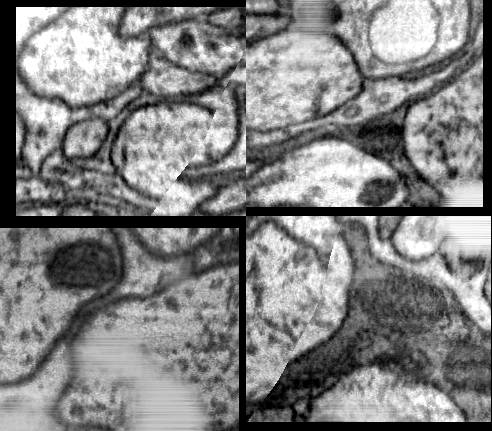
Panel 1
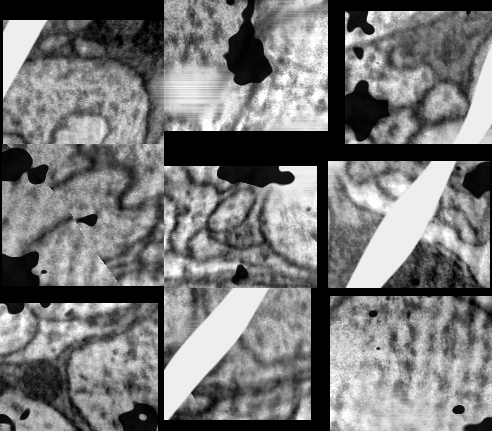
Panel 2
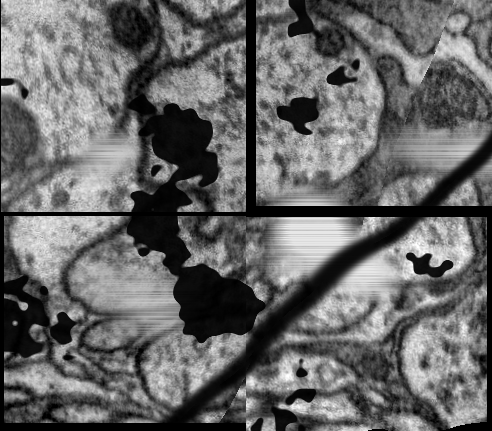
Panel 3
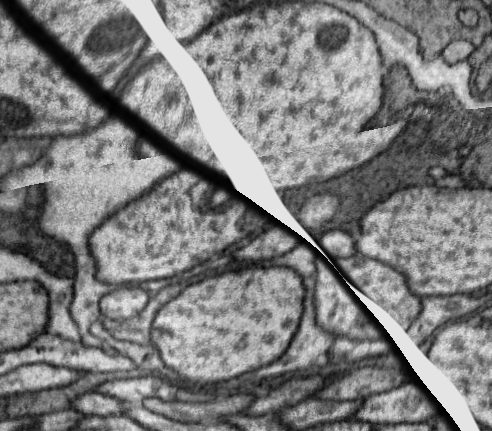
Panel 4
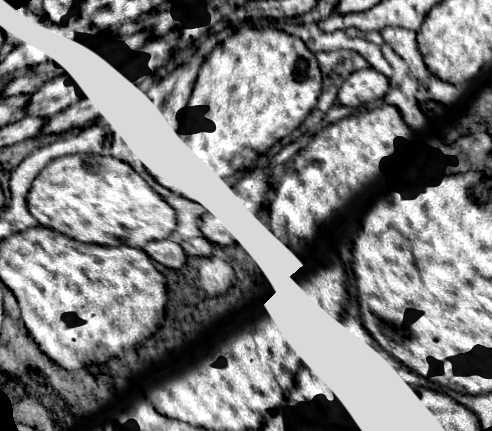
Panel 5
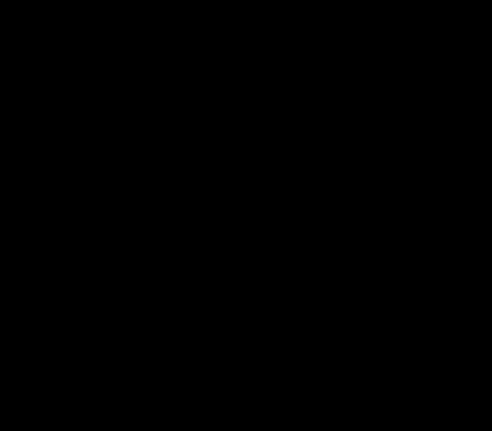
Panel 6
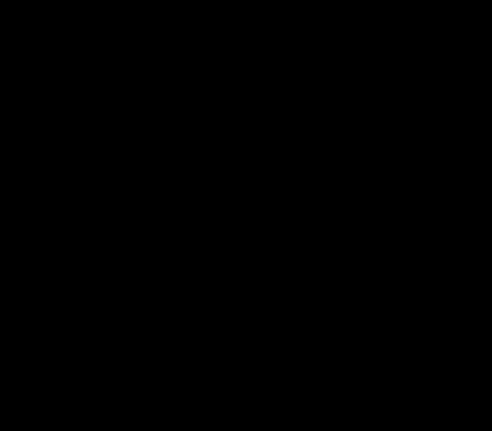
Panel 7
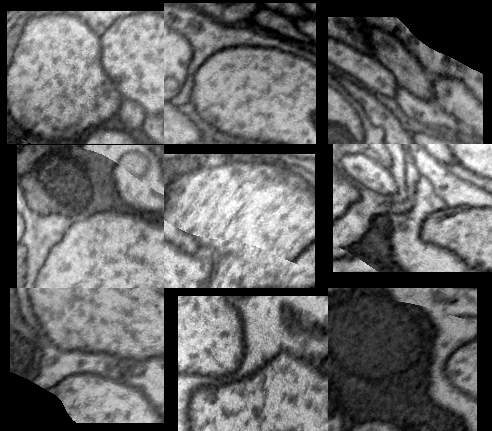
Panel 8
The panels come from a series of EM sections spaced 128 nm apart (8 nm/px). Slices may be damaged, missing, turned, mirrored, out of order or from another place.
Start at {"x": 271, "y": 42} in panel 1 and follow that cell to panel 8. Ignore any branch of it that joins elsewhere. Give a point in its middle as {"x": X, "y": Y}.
{"x": 149, "y": 58}

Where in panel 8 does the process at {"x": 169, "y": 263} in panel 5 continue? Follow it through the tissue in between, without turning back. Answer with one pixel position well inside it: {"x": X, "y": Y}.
{"x": 131, "y": 114}

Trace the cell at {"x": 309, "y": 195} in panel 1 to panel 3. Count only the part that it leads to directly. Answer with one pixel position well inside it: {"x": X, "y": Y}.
{"x": 412, "y": 426}

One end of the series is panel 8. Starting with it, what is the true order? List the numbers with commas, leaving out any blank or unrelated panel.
8, 5, 4, 3, 2, 1

